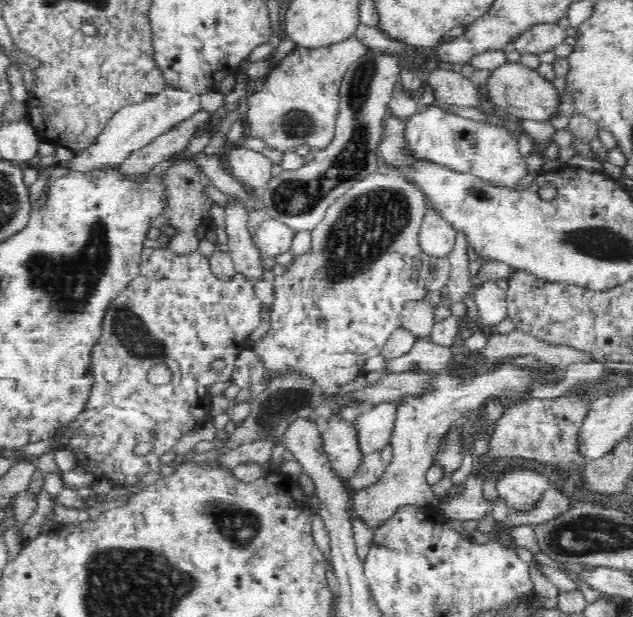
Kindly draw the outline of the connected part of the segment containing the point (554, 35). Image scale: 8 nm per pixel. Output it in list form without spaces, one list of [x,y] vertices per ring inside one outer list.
[[[537,24],[516,38],[515,50],[521,55],[553,52],[555,46],[559,46],[567,40],[565,30],[557,24]]]

